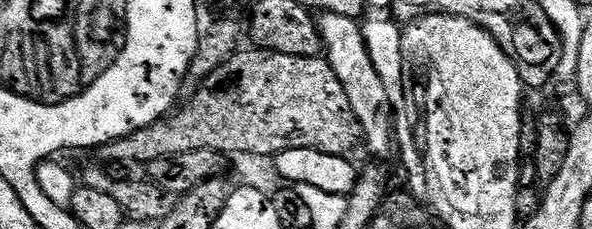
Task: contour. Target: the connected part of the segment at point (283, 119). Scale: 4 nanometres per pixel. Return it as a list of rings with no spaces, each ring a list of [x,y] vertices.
[[[250,48],[235,52],[224,65],[205,78],[194,95],[186,98],[160,121],[154,121],[149,127],[138,129],[128,137],[99,146],[98,160],[112,161],[115,165],[146,167],[163,156],[191,151],[215,151],[226,155],[248,153],[251,157],[271,159],[281,151],[294,149],[312,149],[342,157],[360,148],[363,140],[361,123],[357,123],[357,115],[353,115],[353,106],[349,104],[349,95],[345,95],[345,87],[341,87],[341,79],[337,79],[326,59],[322,56],[281,55],[268,49]]]

